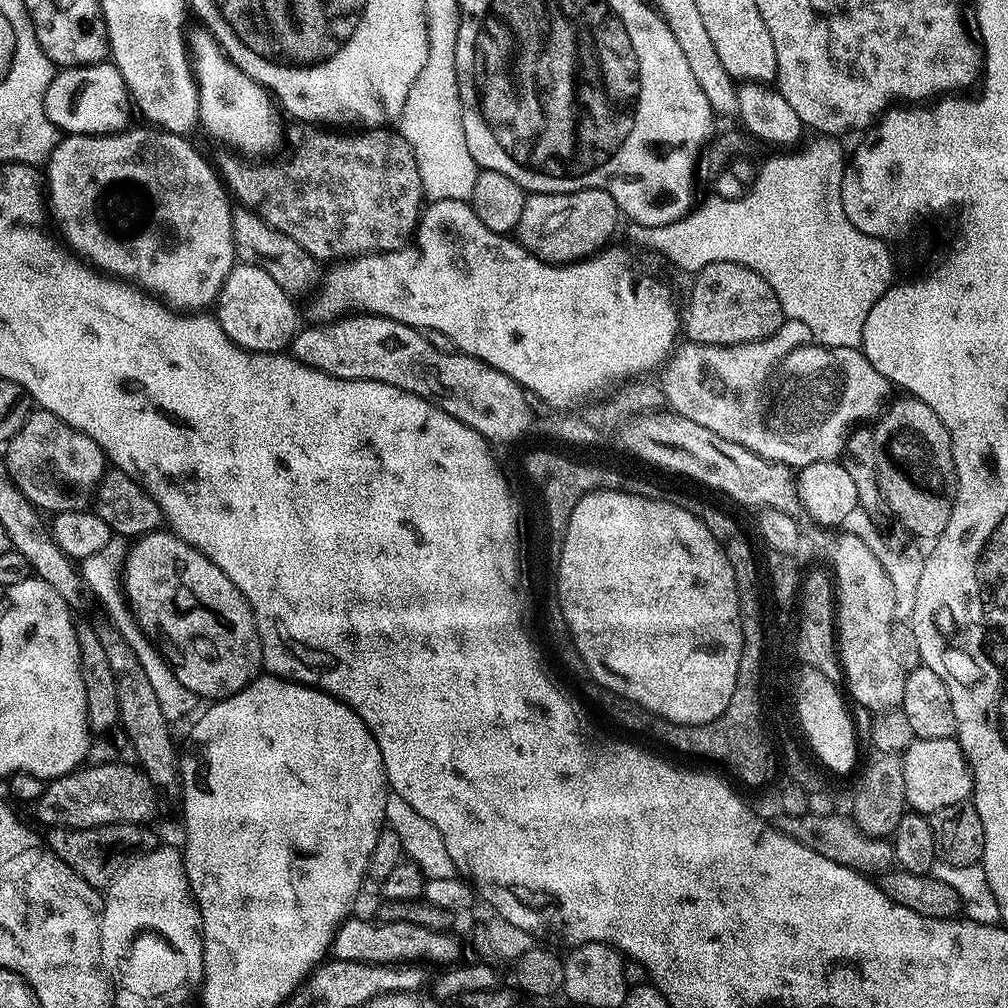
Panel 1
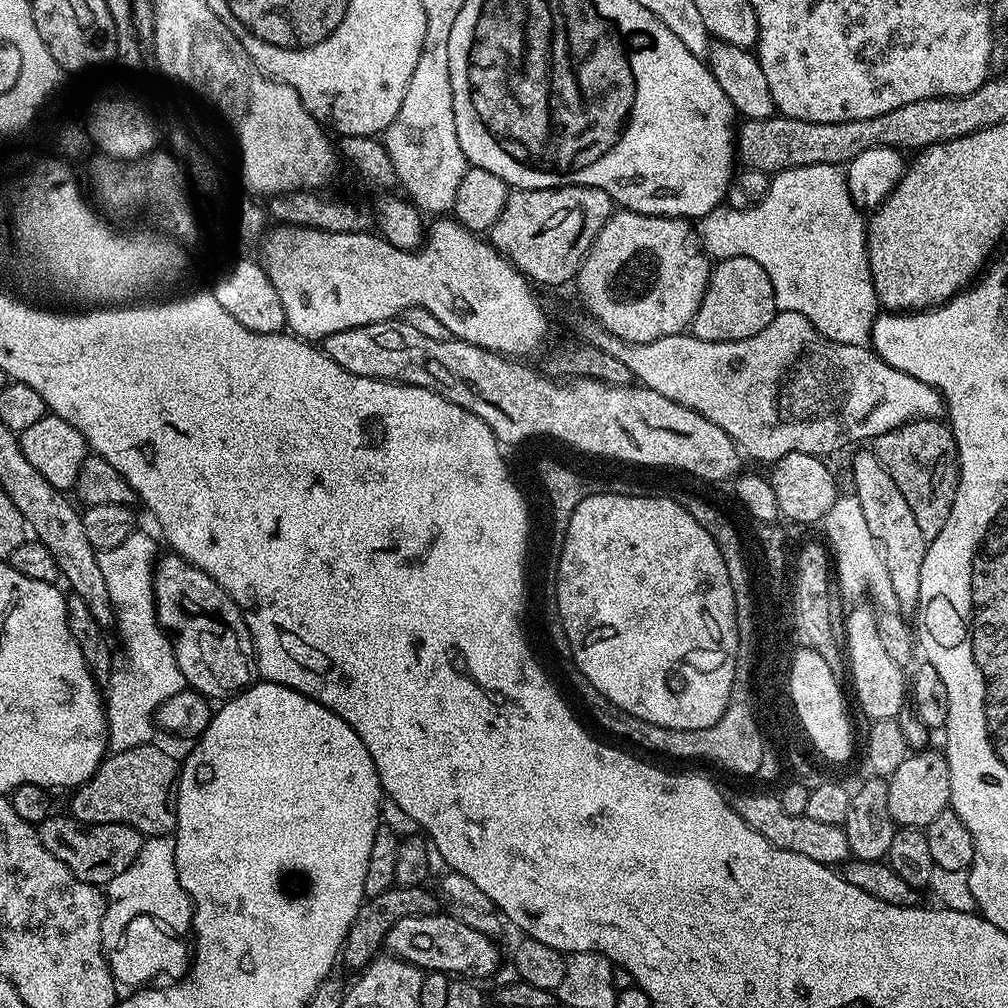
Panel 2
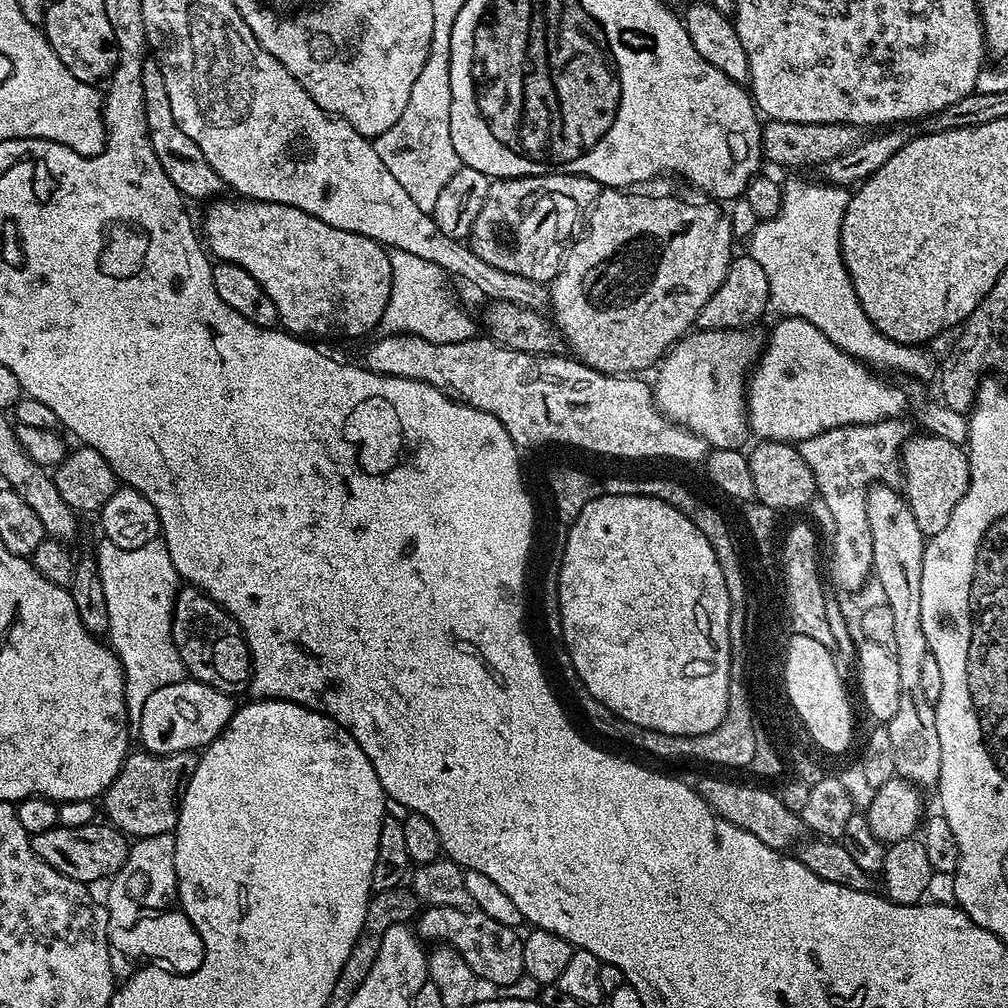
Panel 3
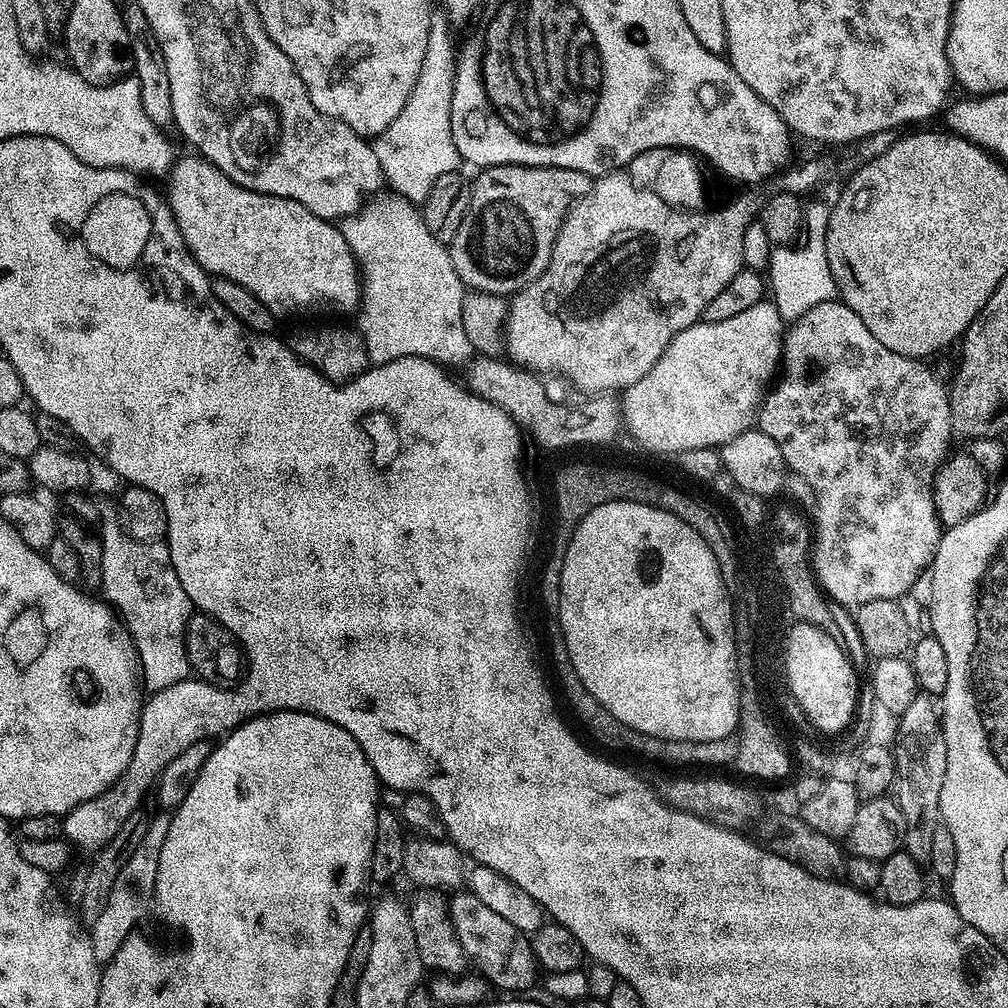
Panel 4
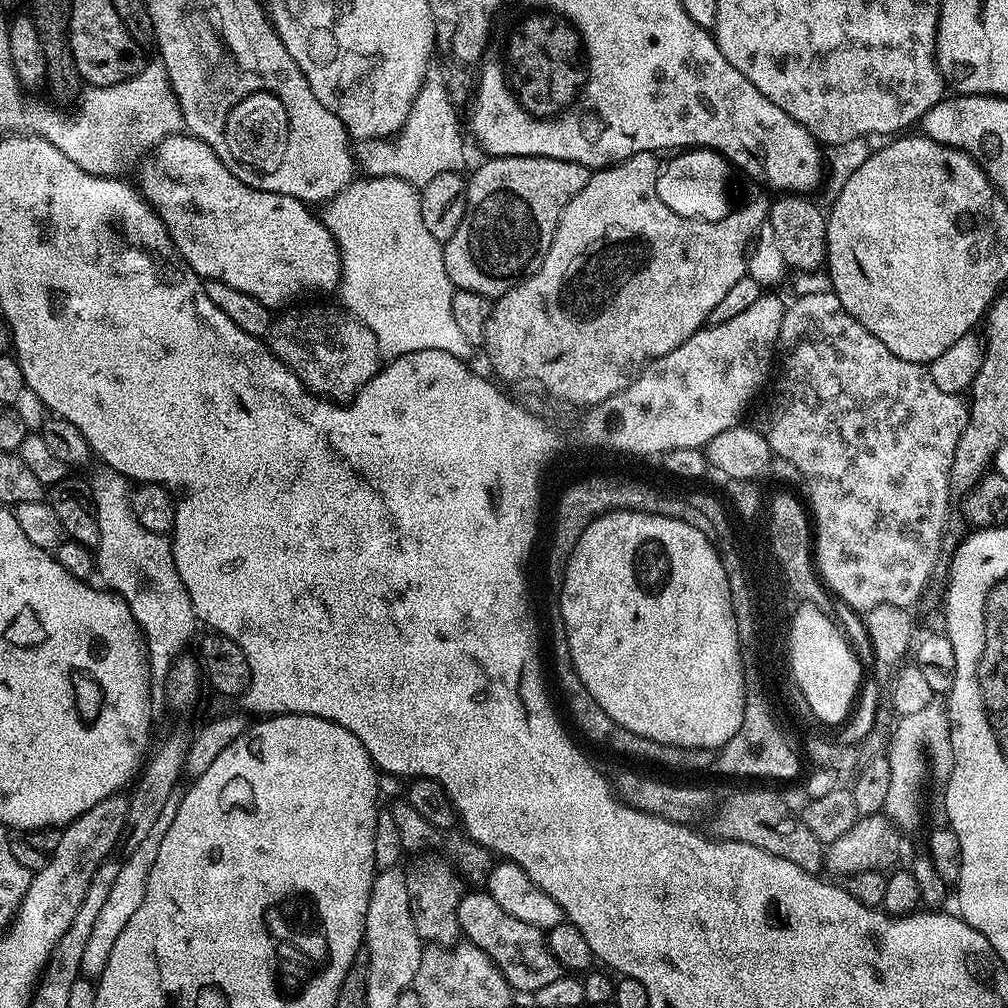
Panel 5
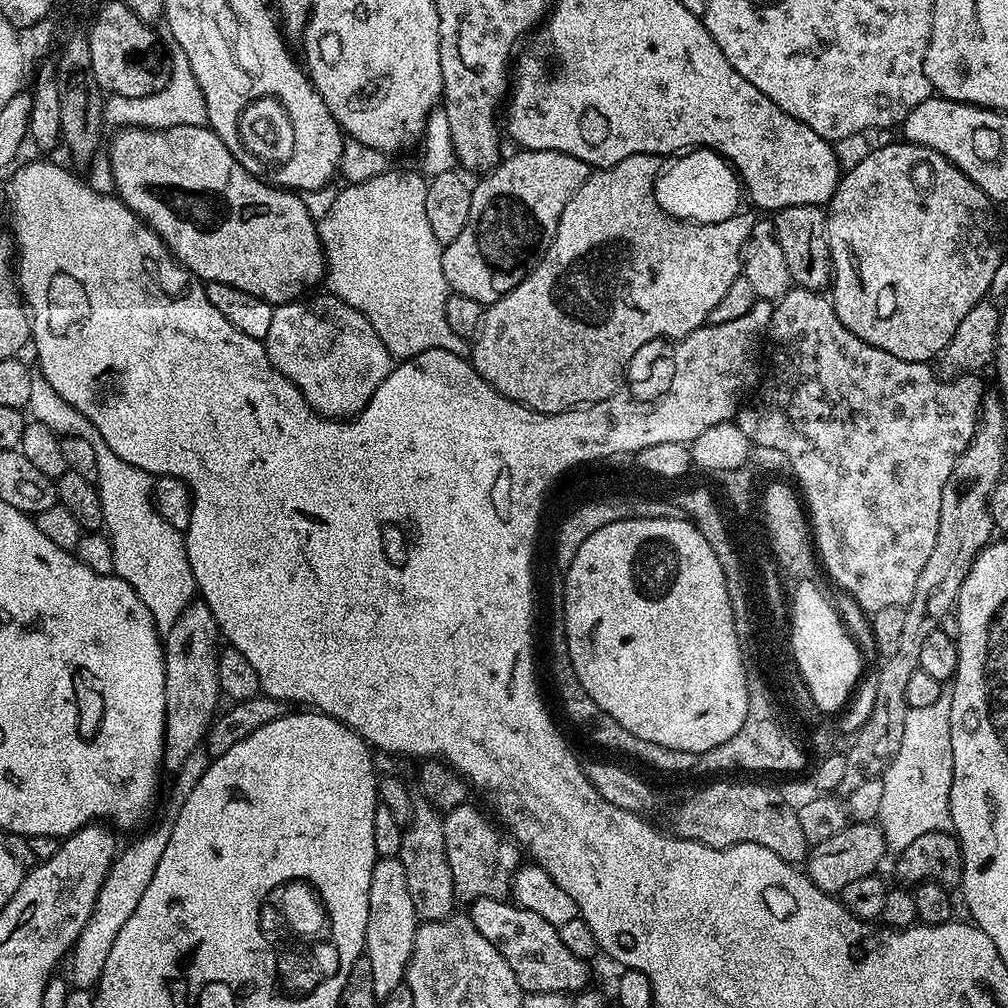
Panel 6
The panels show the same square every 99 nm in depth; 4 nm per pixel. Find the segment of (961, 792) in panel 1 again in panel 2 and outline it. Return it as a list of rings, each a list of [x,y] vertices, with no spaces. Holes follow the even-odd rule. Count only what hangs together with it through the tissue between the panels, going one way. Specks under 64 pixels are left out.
[[[913,751],[902,762],[902,766],[898,766],[898,770],[887,777],[890,818],[901,828],[927,829],[928,824],[938,818],[938,814],[949,811],[950,766],[943,751],[932,751]]]

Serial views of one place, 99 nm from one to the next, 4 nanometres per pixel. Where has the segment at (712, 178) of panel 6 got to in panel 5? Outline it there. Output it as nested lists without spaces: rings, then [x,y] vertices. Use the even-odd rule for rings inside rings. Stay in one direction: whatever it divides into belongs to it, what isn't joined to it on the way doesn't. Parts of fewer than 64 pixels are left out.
[[[689,149],[677,153],[676,158],[672,159],[664,168],[664,172],[657,175],[656,193],[666,206],[673,210],[674,213],[683,217],[694,217],[696,220],[720,221],[728,211],[728,196],[726,194],[726,182],[730,165],[724,156],[712,149]]]

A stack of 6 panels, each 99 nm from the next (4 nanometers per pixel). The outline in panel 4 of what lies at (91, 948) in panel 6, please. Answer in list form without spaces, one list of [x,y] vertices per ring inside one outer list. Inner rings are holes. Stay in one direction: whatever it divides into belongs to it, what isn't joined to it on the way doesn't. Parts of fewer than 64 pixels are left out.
[[[167,815],[156,816],[150,820],[138,850],[134,850],[130,862],[126,862],[126,866],[122,866],[122,874],[118,874],[118,882],[110,890],[103,910],[100,911],[99,916],[95,917],[93,924],[96,925],[90,928],[90,935],[93,944],[96,945],[96,956],[102,962],[112,959],[120,948],[121,939],[127,937],[135,929],[132,927],[143,918],[144,911],[150,906],[153,907],[156,898],[156,871],[159,868],[162,844],[166,842],[168,821]]]

